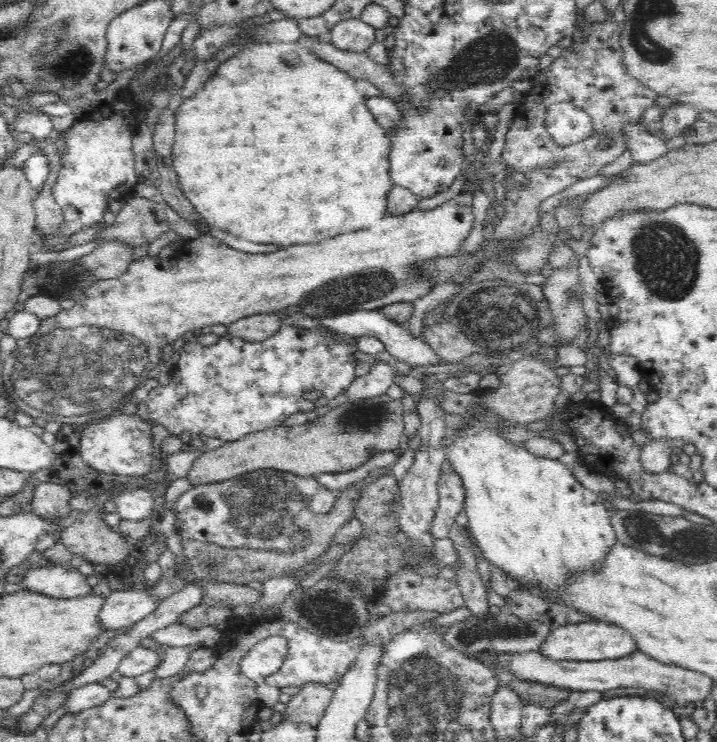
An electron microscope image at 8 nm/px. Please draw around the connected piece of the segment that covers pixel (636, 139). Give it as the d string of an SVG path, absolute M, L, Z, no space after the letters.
M634 124L626 128L626 135L629 138L628 149L631 150L635 164L650 164L658 158L664 158L671 150L665 142L646 131L643 124Z

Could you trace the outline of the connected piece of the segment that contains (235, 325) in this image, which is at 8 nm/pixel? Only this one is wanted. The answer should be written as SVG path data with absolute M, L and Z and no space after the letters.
M274 311L249 314L229 324L228 332L235 337L262 342L270 338L280 327L280 317Z

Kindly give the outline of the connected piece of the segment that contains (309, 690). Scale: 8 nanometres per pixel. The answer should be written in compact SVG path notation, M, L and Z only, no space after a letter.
M305 682L292 695L284 711L284 719L297 723L316 725L332 702L335 690L320 682Z

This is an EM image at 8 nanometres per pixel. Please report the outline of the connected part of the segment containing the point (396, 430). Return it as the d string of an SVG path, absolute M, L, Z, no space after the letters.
M384 394L379 398L372 398L358 404L342 404L336 410L330 410L324 416L318 416L314 422L304 425L288 428L280 425L278 428L264 430L264 432L256 434L248 434L240 440L221 444L219 447L203 449L196 462L193 462L192 468L189 470L188 481L190 488L206 487L209 485L218 485L232 478L238 478L242 474L248 474L256 470L276 469L289 473L300 475L304 478L312 478L326 474L326 472L350 472L360 468L366 464L370 458L382 454L382 452L390 452L396 450L400 446L400 440L404 436L404 404L399 399L392 399Z

